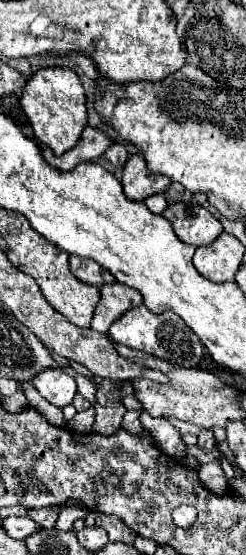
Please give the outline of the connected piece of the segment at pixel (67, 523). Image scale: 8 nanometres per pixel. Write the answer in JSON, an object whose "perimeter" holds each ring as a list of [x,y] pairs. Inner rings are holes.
{"perimeter":[[[81,503],[63,505],[55,527],[57,527],[57,529],[59,529],[59,527],[61,527],[61,529],[73,529],[73,521],[75,521],[75,519],[83,519],[85,515],[87,515],[87,509],[85,509]]]}

